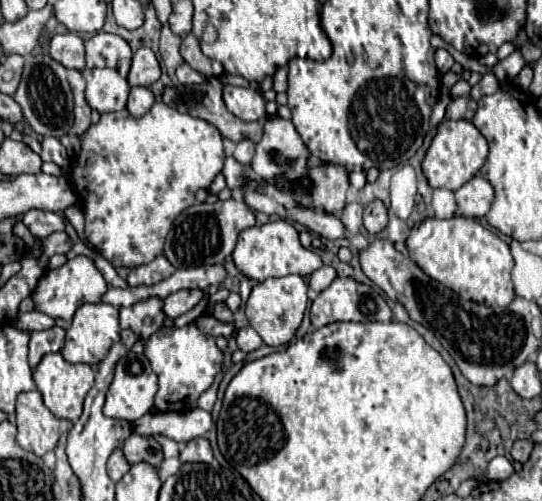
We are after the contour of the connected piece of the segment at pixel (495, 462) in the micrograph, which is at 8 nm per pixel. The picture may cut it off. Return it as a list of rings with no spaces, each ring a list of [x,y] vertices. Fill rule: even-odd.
[[[497,456],[489,462],[487,468],[487,480],[505,480],[513,474],[513,466],[505,456]]]

